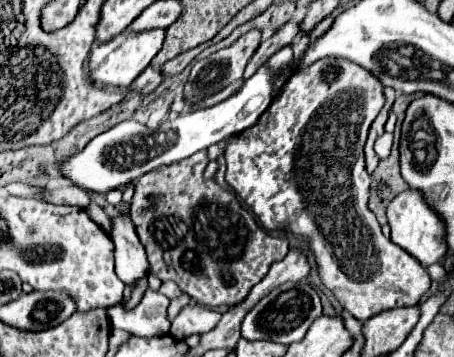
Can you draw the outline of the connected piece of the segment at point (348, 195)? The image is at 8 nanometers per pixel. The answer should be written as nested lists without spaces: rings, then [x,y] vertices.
[[[322,58],[322,60],[318,60],[310,66],[304,66],[304,70],[296,70],[296,74],[292,74],[288,78],[282,92],[274,98],[274,102],[268,106],[268,110],[260,116],[260,120],[252,128],[230,138],[226,154],[224,154],[224,158],[226,158],[226,182],[234,188],[234,192],[240,196],[240,200],[256,214],[256,218],[260,220],[260,224],[266,230],[280,228],[280,230],[288,230],[292,234],[298,234],[298,236],[304,236],[304,238],[310,240],[310,246],[312,246],[312,252],[316,256],[316,264],[318,264],[318,270],[320,270],[322,284],[328,290],[332,290],[332,294],[338,298],[338,302],[344,306],[344,310],[348,310],[360,322],[366,322],[368,318],[372,318],[372,316],[376,316],[384,310],[390,310],[390,308],[406,308],[406,306],[412,306],[412,304],[416,306],[420,302],[420,298],[430,288],[430,276],[428,276],[426,268],[422,264],[418,264],[402,248],[398,248],[392,240],[384,238],[376,216],[368,210],[368,196],[370,196],[372,180],[370,180],[370,174],[364,168],[362,148],[364,148],[372,120],[378,116],[378,112],[384,106],[384,92],[382,90],[384,90],[382,82],[376,76],[372,76],[368,70],[364,70],[362,66],[356,66],[354,62],[348,62],[344,58]]]

